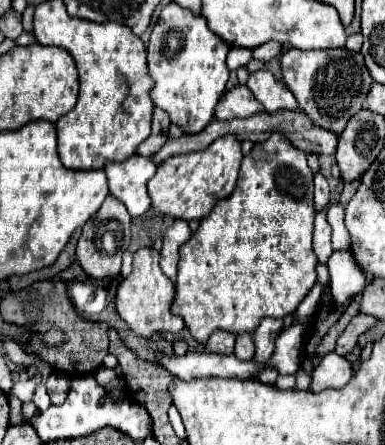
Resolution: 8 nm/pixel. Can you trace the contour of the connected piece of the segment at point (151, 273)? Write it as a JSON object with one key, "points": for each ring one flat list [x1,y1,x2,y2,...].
{"points":[[153,247,139,249,133,259,131,275,125,277,117,289,115,305,121,319,129,325,133,333,147,339,151,339,153,333,179,333,185,325,181,317,171,315,169,311,173,297,175,297,175,287,159,267,159,253]]}

